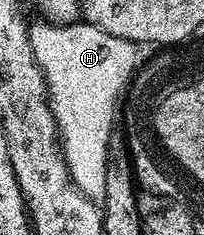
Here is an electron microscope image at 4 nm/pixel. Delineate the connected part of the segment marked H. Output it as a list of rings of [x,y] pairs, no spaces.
[[[85,22],[37,23],[29,25],[30,45],[46,79],[50,109],[58,124],[62,156],[66,159],[70,179],[85,196],[100,198],[104,194],[108,142],[115,131],[114,103],[117,100],[119,103],[135,75],[136,45]]]

